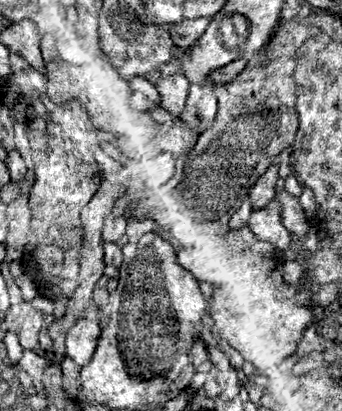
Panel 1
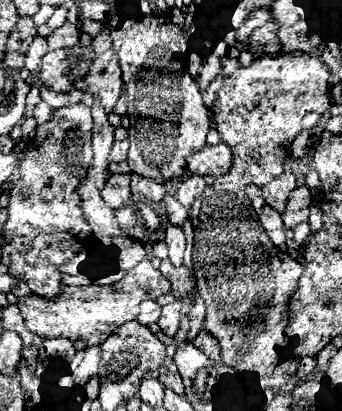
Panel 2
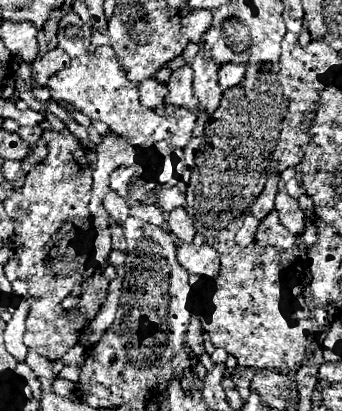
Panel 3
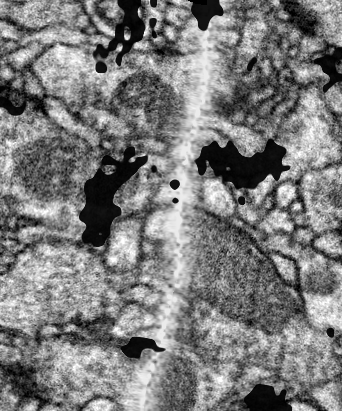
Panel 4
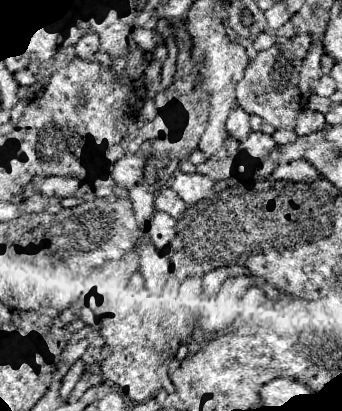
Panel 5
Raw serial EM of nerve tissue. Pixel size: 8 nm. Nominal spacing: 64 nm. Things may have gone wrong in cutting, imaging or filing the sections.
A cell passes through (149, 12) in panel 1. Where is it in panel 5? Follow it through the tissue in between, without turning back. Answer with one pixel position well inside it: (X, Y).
(327, 86)

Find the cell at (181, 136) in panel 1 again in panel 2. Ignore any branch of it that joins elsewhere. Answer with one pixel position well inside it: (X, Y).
(182, 282)

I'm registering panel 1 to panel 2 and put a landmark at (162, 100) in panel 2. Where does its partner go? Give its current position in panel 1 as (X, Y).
(153, 317)

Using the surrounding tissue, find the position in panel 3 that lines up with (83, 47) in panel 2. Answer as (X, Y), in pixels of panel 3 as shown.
(55, 352)

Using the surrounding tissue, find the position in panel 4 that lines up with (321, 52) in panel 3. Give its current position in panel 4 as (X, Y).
(323, 363)

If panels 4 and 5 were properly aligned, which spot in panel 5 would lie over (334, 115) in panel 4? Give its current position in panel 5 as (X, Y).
(222, 22)

